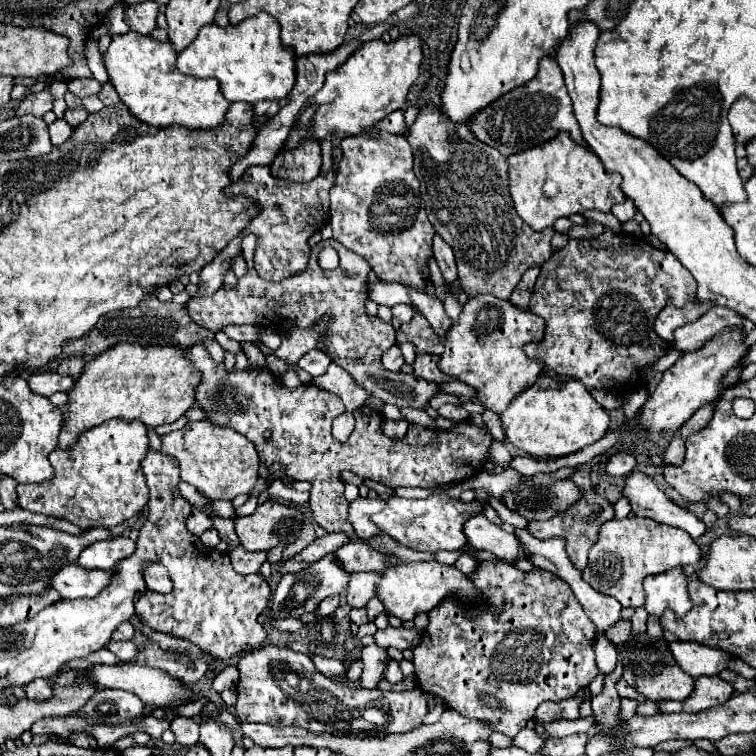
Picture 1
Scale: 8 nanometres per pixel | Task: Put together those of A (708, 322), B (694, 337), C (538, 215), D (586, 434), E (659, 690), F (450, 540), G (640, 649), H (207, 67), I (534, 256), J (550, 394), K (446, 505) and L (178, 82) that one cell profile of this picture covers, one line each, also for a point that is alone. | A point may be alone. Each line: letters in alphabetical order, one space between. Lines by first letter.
A B
C
D J
E G
F K
H
I
L

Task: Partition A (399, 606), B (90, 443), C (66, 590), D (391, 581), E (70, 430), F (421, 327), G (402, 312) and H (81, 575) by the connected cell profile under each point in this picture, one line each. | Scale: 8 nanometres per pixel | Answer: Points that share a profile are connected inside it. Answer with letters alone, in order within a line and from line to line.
A D
B
C H
E
F
G

